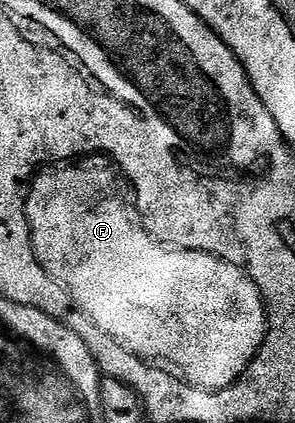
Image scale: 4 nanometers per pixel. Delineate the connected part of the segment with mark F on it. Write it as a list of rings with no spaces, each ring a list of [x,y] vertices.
[[[91,155],[81,158],[77,163],[62,163],[57,167],[46,167],[35,172],[28,185],[26,213],[30,216],[30,237],[34,241],[34,253],[38,256],[38,262],[70,292],[70,297],[73,299],[76,308],[82,313],[86,313],[106,332],[106,341],[114,341],[114,345],[118,345],[118,349],[126,349],[126,353],[130,353],[130,357],[134,357],[134,361],[138,361],[138,365],[145,366],[145,369],[158,369],[158,373],[166,373],[166,377],[170,377],[170,381],[178,381],[178,385],[186,385],[186,389],[198,389],[198,393],[230,393],[230,389],[238,389],[238,385],[242,385],[242,381],[246,381],[246,377],[250,377],[250,369],[254,369],[254,365],[258,365],[258,361],[262,361],[262,357],[266,357],[266,349],[270,349],[270,341],[274,341],[274,331],[266,329],[266,321],[268,322],[267,298],[258,290],[258,284],[251,279],[249,272],[243,269],[242,266],[228,263],[223,257],[218,257],[214,253],[205,253],[202,249],[176,249],[173,245],[167,245],[165,241],[159,241],[147,226],[145,229],[134,218],[129,203],[122,198],[122,189],[118,186],[118,181],[120,182],[119,170],[115,168],[109,156],[106,155]]]

